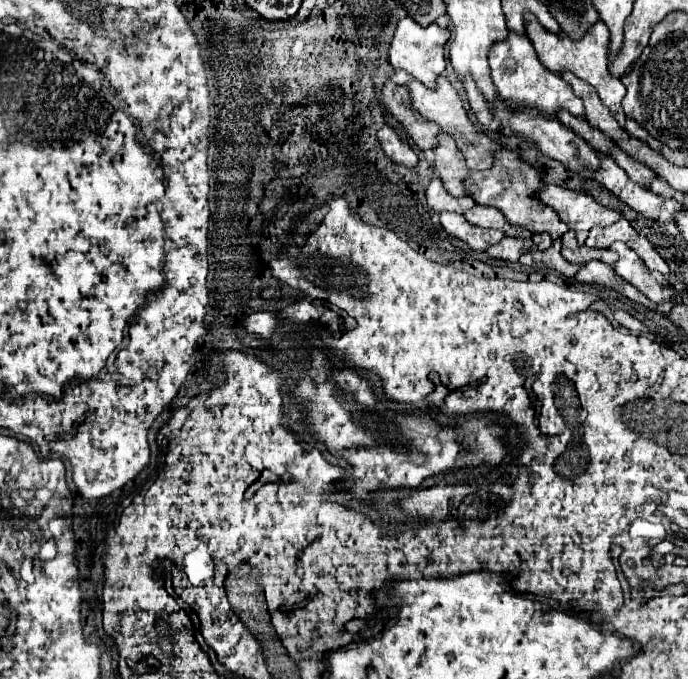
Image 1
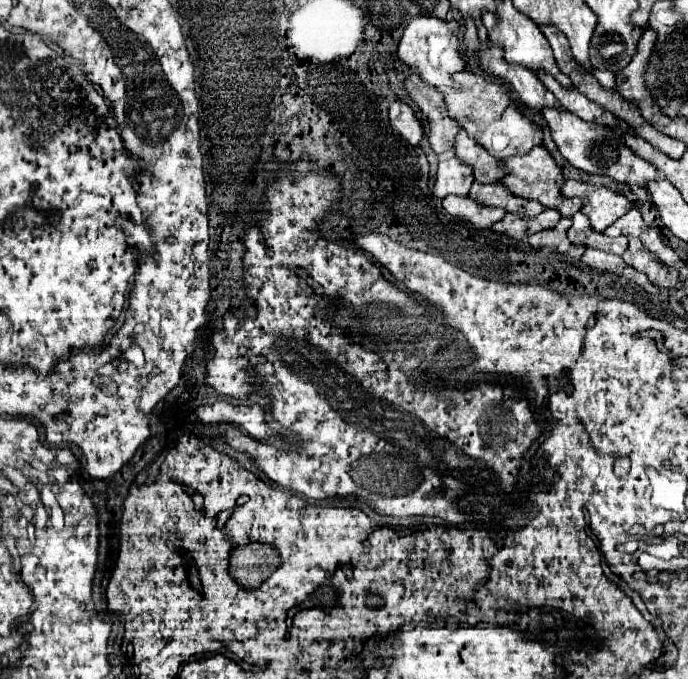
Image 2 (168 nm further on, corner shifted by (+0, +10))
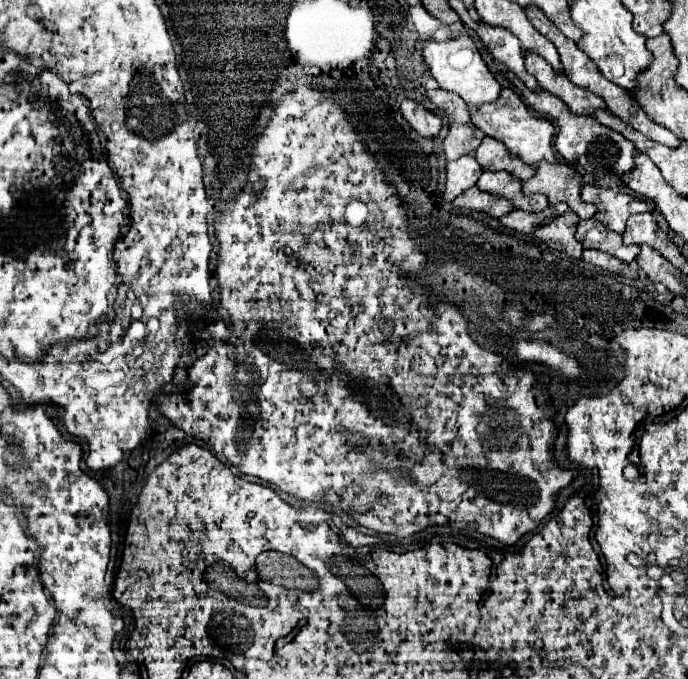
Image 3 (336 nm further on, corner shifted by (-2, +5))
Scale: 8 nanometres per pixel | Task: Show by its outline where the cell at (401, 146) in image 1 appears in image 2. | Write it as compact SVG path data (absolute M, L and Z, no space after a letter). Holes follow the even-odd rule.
M402 102L390 104L390 126L412 146L416 146L422 138L422 124L408 104Z

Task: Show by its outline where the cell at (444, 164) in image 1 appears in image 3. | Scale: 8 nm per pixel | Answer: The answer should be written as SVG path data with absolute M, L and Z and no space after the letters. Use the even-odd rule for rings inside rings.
M484 137L482 145L476 149L476 159L484 171L508 171L522 181L528 181L536 173L532 165L518 161L518 157L512 157L508 149L504 149L504 143L494 141L492 137Z

